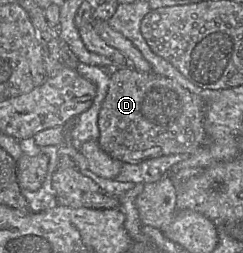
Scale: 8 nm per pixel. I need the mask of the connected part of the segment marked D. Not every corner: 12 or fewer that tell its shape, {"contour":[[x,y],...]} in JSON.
{"contour":[[108,70],[99,145],[140,164],[207,143],[205,102],[175,80]]}

